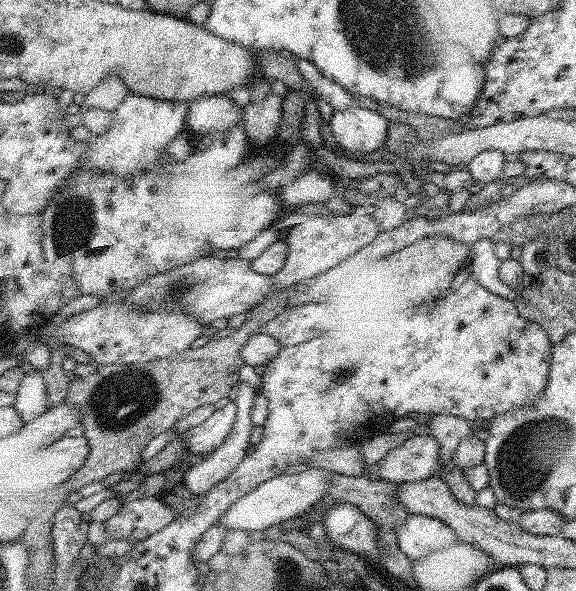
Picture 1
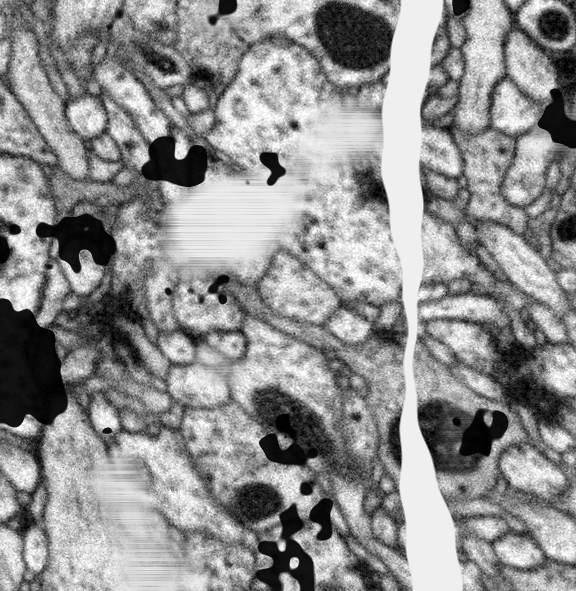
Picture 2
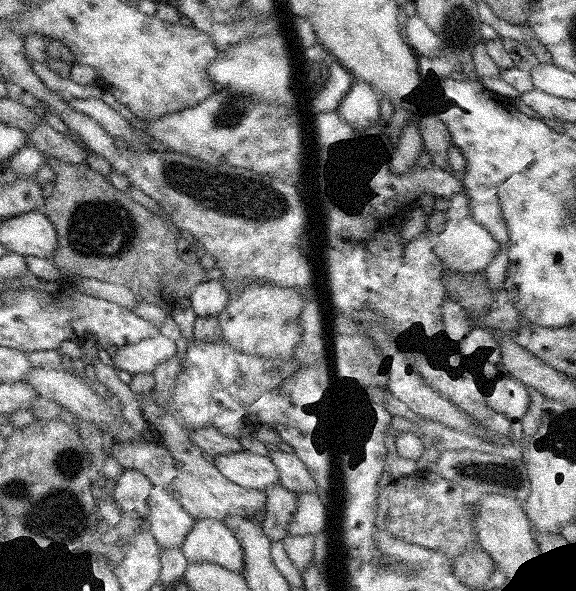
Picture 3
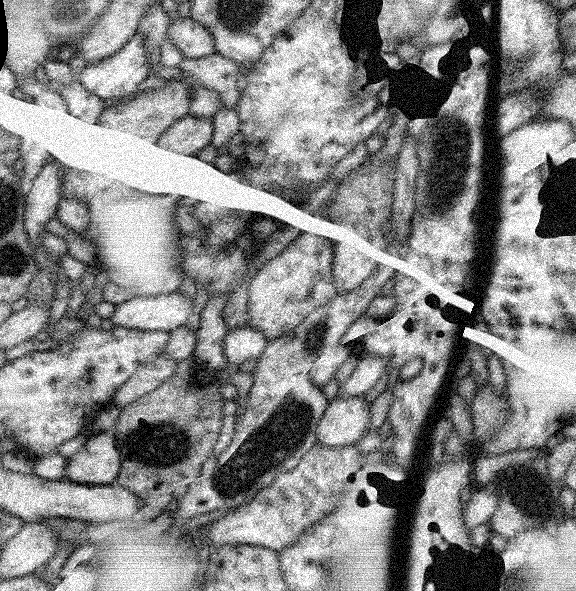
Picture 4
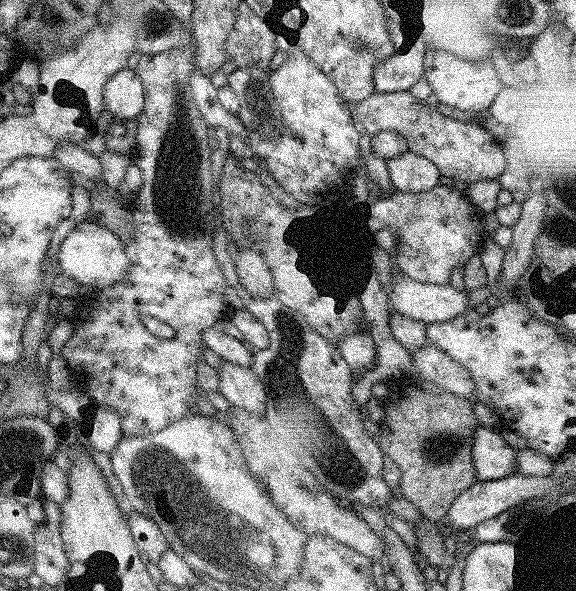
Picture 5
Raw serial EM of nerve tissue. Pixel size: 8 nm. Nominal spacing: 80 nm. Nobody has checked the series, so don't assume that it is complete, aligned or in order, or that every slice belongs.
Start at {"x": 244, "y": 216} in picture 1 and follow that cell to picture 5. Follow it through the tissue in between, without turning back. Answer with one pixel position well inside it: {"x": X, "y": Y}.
{"x": 226, "y": 347}

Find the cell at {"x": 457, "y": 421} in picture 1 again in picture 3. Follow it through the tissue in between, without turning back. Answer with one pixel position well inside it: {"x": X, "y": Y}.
{"x": 294, "y": 476}

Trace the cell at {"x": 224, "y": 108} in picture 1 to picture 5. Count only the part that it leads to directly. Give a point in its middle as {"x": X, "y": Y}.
{"x": 103, "y": 427}

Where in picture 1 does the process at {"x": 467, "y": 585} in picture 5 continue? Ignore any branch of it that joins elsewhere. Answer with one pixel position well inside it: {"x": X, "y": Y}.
{"x": 1, "y": 423}

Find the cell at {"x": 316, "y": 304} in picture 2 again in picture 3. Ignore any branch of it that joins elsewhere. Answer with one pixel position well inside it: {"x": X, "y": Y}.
{"x": 258, "y": 319}

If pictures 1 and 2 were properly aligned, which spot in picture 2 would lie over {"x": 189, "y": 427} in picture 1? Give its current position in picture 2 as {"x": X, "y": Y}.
{"x": 460, "y": 359}

